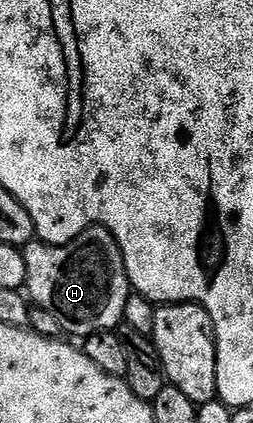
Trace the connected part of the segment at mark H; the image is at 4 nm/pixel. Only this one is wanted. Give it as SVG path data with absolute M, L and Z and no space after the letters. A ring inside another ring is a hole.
M103 226L86 227L68 244L49 246L35 240L24 247L26 256L25 293L35 307L48 312L63 331L70 334L95 334L123 325L125 306L132 295L126 279L126 266L116 240Z

